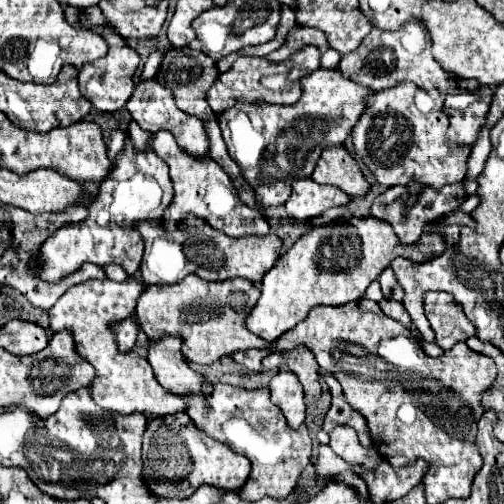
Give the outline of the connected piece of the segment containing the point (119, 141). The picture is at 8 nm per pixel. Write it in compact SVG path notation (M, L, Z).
M113 130L111 132L111 140L109 140L109 158L115 160L115 156L123 150L123 142L125 142L127 134L123 130Z

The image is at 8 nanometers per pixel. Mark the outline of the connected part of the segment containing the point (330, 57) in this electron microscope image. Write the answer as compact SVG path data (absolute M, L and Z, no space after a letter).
M329 48L327 52L323 52L323 58L321 58L321 66L323 66L323 68L337 68L339 60L341 60L341 54L339 54L337 50Z

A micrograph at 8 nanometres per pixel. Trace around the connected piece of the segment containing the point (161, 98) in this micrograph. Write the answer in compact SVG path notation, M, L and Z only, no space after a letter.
M155 78L151 80L139 80L133 96L129 98L127 102L127 110L129 114L133 116L133 120L145 130L145 132L157 132L157 130L167 130L175 136L179 148L193 156L193 158L199 158L199 160L205 160L209 158L209 138L207 138L207 132L203 128L203 124L195 118L195 116L189 116L185 112L181 112L177 106L175 106L175 98L173 98L173 92L167 90L165 86L161 86L161 82L157 82Z

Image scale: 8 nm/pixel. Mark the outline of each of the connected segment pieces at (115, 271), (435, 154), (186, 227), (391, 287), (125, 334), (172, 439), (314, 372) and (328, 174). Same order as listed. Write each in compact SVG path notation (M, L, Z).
M107 264L103 265L102 268L104 269L107 278L110 280L122 282L128 277L127 273L119 265Z
M401 82L389 90L369 96L369 108L353 128L353 144L357 156L375 174L383 186L407 184L411 176L433 188L449 182L459 182L467 174L469 146L451 144L445 134L449 116L443 108L445 94L435 90L426 92L411 82Z
M187 214L185 218L179 220L175 232L165 232L163 230L163 218L151 218L147 222L137 222L135 228L141 232L141 238L145 242L145 254L141 262L141 276L145 284L173 284L181 282L187 274L197 274L205 280L211 282L221 282L227 278L247 278L251 282L261 282L265 272L277 262L279 250L281 250L281 240L277 234L265 234L265 236L241 236L241 238L231 238L215 228L209 226L209 222L197 218L195 214Z
M387 268L387 270L379 276L379 284L381 284L381 292L383 292L385 298L403 302L403 288L401 288L401 284L397 282L397 278L395 278L395 274L393 274L391 268Z
M127 318L123 322L117 322L113 326L115 336L117 336L117 345L120 352L129 352L133 350L135 342L137 342L137 334L139 334L139 324L135 318Z
M185 412L153 418L143 434L143 480L151 496L189 498L201 484L237 492L249 478L251 462L233 452L227 444L209 438L203 430L195 430Z
M299 346L289 352L273 352L263 360L265 370L271 368L289 368L299 376L299 382L305 390L305 404L315 404L321 396L321 384L319 384L319 366L315 364L313 354Z
M343 146L325 148L311 178L321 184L337 186L351 198L361 198L371 190L371 184L365 180L357 160Z

